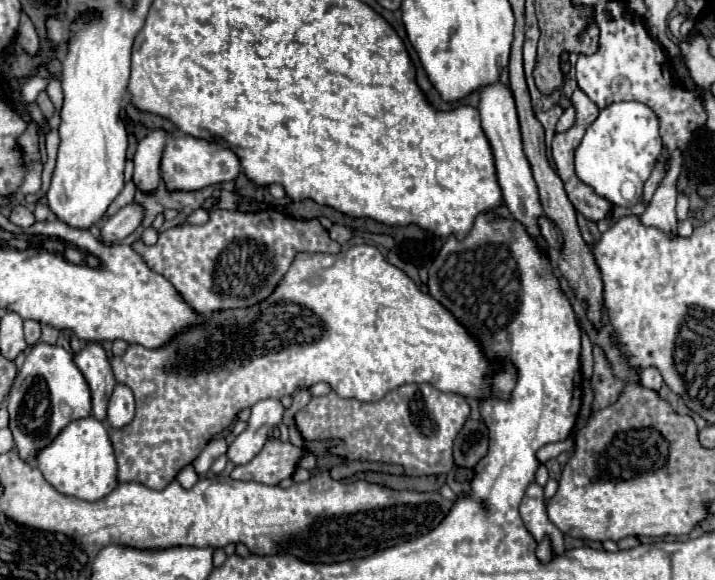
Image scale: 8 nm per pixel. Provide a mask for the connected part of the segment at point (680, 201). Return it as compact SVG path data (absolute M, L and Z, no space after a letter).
M677 194L677 218L685 220L689 216L689 208L691 208L691 200L685 194Z

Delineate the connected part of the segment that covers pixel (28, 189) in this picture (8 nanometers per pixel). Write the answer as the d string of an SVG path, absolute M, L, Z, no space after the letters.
M41 160L31 166L31 172L27 174L27 178L25 178L23 186L21 186L23 194L37 194L39 192L39 188L41 188L41 170L43 170Z

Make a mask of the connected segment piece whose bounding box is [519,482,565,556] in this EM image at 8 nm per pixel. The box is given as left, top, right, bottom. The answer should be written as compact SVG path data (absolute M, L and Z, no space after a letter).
M531 482L527 486L527 492L521 500L519 506L519 514L523 518L525 528L531 532L531 536L541 542L545 538L551 540L551 548L553 548L553 556L559 556L565 552L565 544L563 544L563 534L555 528L555 524L549 522L547 512L545 512L545 498L543 498L543 488L537 482Z

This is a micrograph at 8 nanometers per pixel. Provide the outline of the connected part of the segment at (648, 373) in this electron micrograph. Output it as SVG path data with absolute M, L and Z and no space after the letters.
M645 368L645 370L641 372L641 384L643 384L645 388L649 388L649 390L659 392L661 386L663 386L663 380L661 380L659 370L657 370L657 368Z

